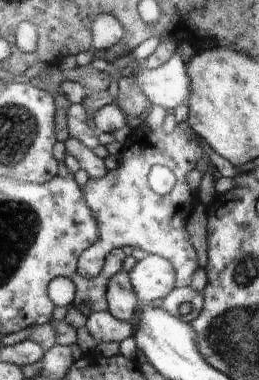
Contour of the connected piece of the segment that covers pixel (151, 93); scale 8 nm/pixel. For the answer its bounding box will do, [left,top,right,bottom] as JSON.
[134,53,191,111]

